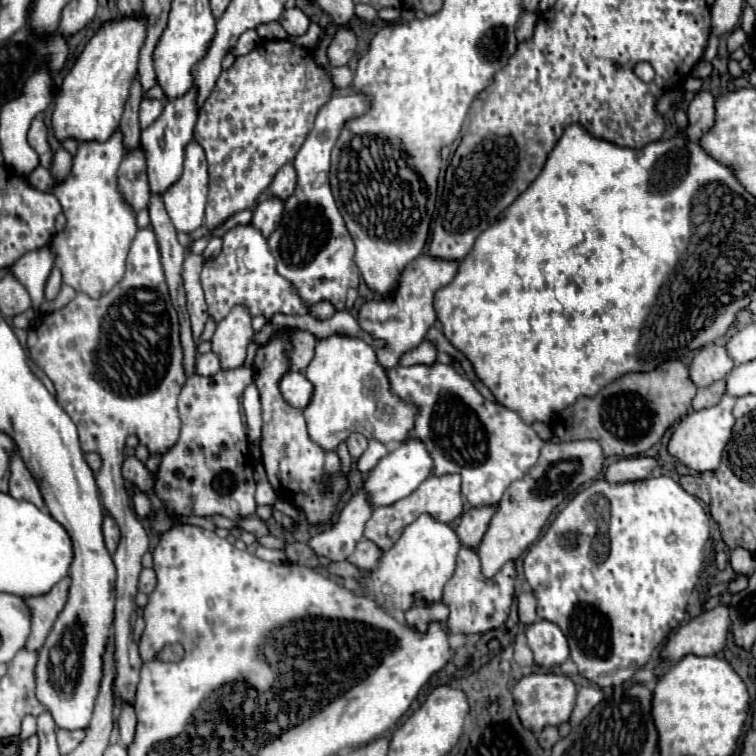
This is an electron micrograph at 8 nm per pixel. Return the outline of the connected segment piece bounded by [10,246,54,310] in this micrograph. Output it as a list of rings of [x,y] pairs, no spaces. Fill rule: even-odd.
[[[50,248],[34,250],[30,254],[24,254],[16,264],[12,264],[10,274],[26,286],[32,298],[34,310],[38,310],[40,302],[44,302],[44,284],[54,266],[54,256],[50,254]]]

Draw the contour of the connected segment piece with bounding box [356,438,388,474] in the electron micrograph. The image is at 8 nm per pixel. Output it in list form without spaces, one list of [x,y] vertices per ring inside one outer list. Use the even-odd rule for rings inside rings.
[[[372,438],[370,444],[368,444],[368,450],[362,454],[362,458],[358,458],[356,468],[358,468],[362,474],[368,474],[368,472],[370,472],[370,470],[372,470],[372,468],[374,468],[386,454],[388,454],[386,446]]]

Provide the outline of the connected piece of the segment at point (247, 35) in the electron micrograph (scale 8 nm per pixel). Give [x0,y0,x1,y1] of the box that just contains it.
[232,30,258,58]

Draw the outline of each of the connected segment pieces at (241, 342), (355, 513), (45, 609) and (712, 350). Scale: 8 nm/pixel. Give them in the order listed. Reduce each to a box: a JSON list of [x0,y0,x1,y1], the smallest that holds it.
[[212,306,254,370],[308,492,372,562],[26,578,70,652],[690,344,734,388]]

